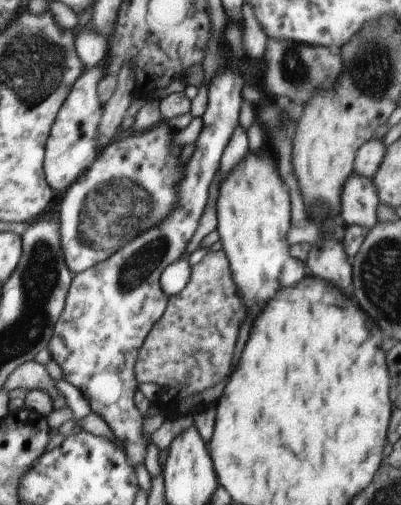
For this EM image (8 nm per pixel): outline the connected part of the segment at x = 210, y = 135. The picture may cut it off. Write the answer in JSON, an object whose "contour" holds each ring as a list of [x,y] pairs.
{"contour":[[[224,64],[220,72],[210,80],[207,88],[207,104],[202,112],[203,121],[202,134],[195,141],[196,148],[192,152],[188,162],[183,166],[182,180],[178,184],[178,196],[176,196],[176,206],[172,212],[156,222],[152,228],[142,232],[136,239],[124,244],[120,251],[108,256],[103,263],[97,263],[95,267],[88,268],[87,271],[76,274],[76,280],[71,280],[72,288],[68,288],[68,304],[64,304],[64,316],[60,316],[60,324],[56,324],[56,332],[52,332],[52,340],[48,340],[48,352],[50,359],[54,360],[60,370],[64,381],[77,388],[83,398],[88,402],[90,411],[97,414],[112,432],[115,439],[123,444],[123,450],[128,456],[129,464],[144,464],[144,452],[146,444],[150,439],[145,439],[142,435],[143,417],[136,406],[132,404],[132,396],[136,392],[136,380],[134,374],[135,361],[138,359],[138,348],[142,345],[142,338],[146,336],[148,330],[154,322],[158,322],[162,317],[166,305],[166,296],[160,288],[160,274],[162,270],[172,264],[176,258],[182,256],[186,244],[191,239],[199,218],[202,214],[208,197],[208,184],[218,168],[220,154],[238,124],[238,108],[240,108],[240,88],[244,86],[242,72],[236,66]]]}

